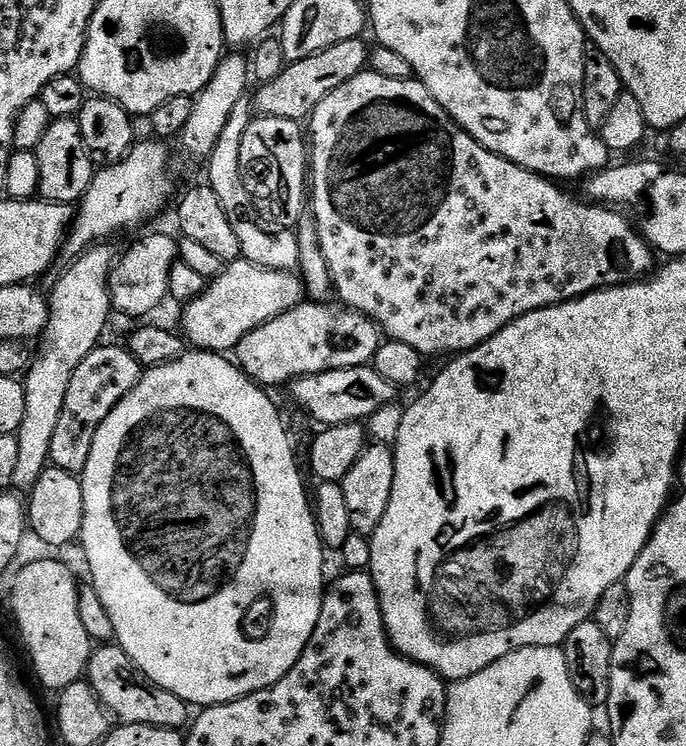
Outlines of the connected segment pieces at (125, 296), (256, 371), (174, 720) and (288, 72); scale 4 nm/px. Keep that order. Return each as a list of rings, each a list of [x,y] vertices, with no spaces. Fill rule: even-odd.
[[[156,232],[137,244],[128,248],[128,253],[121,255],[112,265],[112,273],[108,275],[108,289],[112,299],[113,309],[124,316],[148,316],[163,300],[169,299],[168,287],[170,286],[170,270],[176,265],[178,259],[178,240],[175,235],[167,236],[164,232]]]
[[[301,302],[286,310],[286,314],[278,314],[278,318],[258,326],[258,330],[250,330],[234,350],[235,363],[248,379],[261,386],[288,386],[303,376],[371,365],[382,343],[380,328],[360,312],[328,306],[324,302]]]
[[[105,643],[93,651],[88,659],[86,679],[109,713],[115,719],[117,716],[120,724],[153,724],[180,730],[189,723],[189,704],[170,694],[170,690],[162,690],[162,686],[150,682],[150,678],[146,678],[146,674],[142,674],[142,670],[138,670],[134,661],[115,643]]]
[[[363,39],[338,42],[338,46],[330,46],[310,58],[291,61],[282,70],[278,78],[269,84],[260,84],[254,95],[254,108],[261,116],[277,116],[297,122],[304,122],[312,115],[312,111],[338,86],[350,82],[359,72],[365,71],[370,64],[370,48],[364,45]]]

